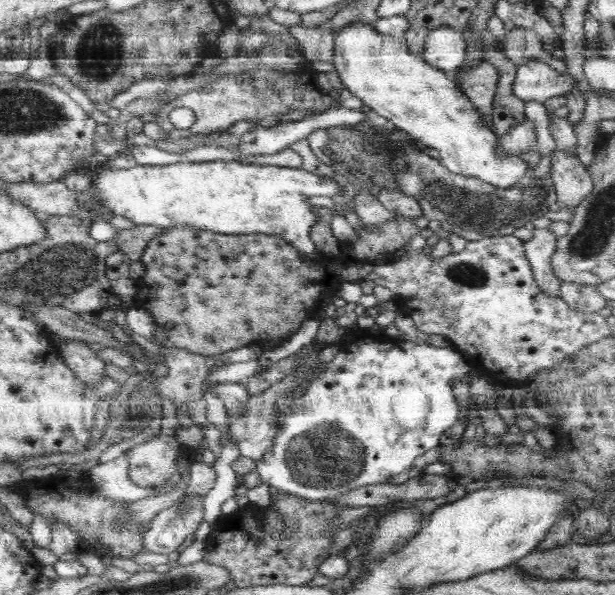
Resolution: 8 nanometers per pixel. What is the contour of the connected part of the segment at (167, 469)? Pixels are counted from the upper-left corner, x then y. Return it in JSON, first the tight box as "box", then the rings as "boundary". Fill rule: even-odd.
{"box":[128,436,188,493],"boundary":[[[156,436],[128,452],[128,476],[134,484],[142,488],[157,488],[162,493],[168,493],[180,482],[182,472],[188,470],[178,466],[178,458],[182,458],[182,444],[176,442],[176,438],[172,436]]]}

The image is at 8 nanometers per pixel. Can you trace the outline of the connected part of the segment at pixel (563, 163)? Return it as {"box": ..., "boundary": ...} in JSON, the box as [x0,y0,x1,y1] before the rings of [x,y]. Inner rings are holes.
{"box":[547,148,594,210],"boundary":[[[558,148],[554,151],[547,182],[555,190],[558,206],[572,210],[592,193],[594,182],[588,173],[588,168],[578,159],[577,151],[572,155]]]}

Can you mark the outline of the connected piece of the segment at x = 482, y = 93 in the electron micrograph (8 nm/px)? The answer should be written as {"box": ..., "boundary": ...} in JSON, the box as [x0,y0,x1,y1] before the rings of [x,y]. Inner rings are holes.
{"box":[450,60,498,125],"boundary":[[[484,60],[466,72],[459,72],[457,69],[450,74],[455,82],[459,82],[459,89],[474,105],[476,111],[484,115],[486,123],[493,125],[492,106],[498,86],[498,68]]]}

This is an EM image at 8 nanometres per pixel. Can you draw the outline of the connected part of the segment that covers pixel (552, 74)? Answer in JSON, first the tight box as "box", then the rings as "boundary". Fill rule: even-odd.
{"box":[512,59,576,104],"boundary":[[[534,59],[517,65],[512,93],[525,102],[535,100],[543,104],[548,98],[566,95],[574,89],[576,81],[568,72],[560,74],[546,62]]]}

